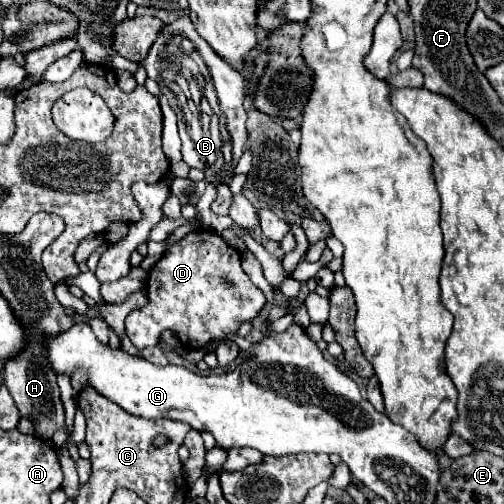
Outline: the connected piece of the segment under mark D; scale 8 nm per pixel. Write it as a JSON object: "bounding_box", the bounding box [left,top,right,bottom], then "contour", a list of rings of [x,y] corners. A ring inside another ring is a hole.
{"bounding_box":[125,230,265,350],"contour":[[[201,230],[201,232],[189,232],[179,244],[171,246],[163,258],[155,264],[155,268],[149,274],[149,284],[147,284],[147,296],[149,304],[137,310],[131,310],[125,318],[125,334],[129,340],[139,348],[147,346],[157,346],[159,336],[163,330],[171,330],[179,342],[183,344],[185,350],[201,350],[205,348],[211,340],[223,338],[229,332],[237,332],[237,328],[259,316],[259,310],[265,306],[265,296],[263,292],[249,280],[249,276],[241,268],[241,256],[235,248],[231,248],[219,234],[213,230]],[[223,278],[229,280],[229,286],[225,286]]]}

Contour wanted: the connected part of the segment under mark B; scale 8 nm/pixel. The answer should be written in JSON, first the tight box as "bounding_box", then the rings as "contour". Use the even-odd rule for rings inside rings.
{"bounding_box":[143,16,247,184],"contour":[[[181,16],[177,18],[173,24],[165,26],[159,34],[159,38],[155,40],[153,48],[147,54],[147,60],[143,62],[143,68],[147,70],[147,78],[159,82],[161,92],[169,98],[169,106],[175,110],[177,114],[177,124],[179,124],[179,138],[181,138],[181,154],[183,160],[205,172],[205,182],[225,182],[229,184],[229,180],[233,178],[233,168],[237,164],[237,160],[243,154],[243,146],[247,142],[247,128],[245,128],[245,108],[243,108],[243,100],[245,100],[245,78],[241,76],[241,72],[237,72],[233,66],[229,66],[195,30],[193,22],[189,20],[189,16]],[[171,36],[185,36],[187,40],[193,42],[195,50],[199,52],[199,56],[205,60],[209,74],[211,74],[211,82],[215,86],[217,98],[219,98],[219,114],[215,114],[211,108],[185,108],[185,104],[193,104],[193,100],[189,96],[175,96],[169,88],[165,88],[165,50],[169,46],[169,38]]]}

